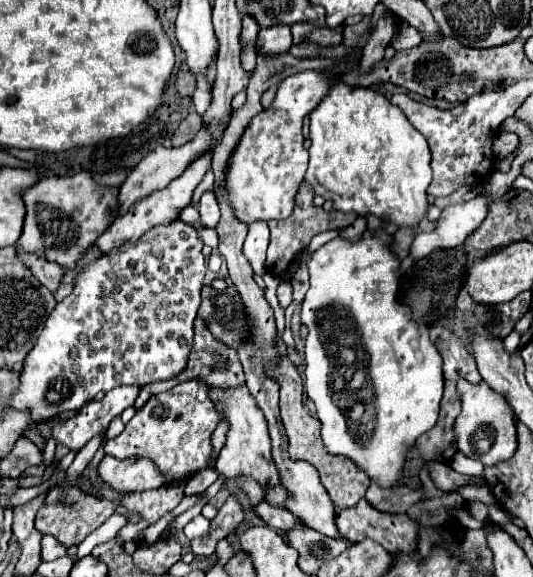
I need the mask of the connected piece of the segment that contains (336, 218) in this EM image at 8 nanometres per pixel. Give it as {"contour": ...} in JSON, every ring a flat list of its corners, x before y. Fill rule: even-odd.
{"contour":[[305,182,305,188,299,190,297,194,297,206,293,210,293,214,285,220,285,222,269,222,269,228,271,228,271,242,269,242,269,250,267,250,267,270,275,276,283,276,283,272,291,266,293,258,301,252,301,248,319,232,325,232,325,230,333,230,333,228,343,228,343,226,349,226,355,222,357,214,351,212,351,214,343,214,339,210,323,210,323,208,317,208,315,206,315,214,313,214,313,188]]}

